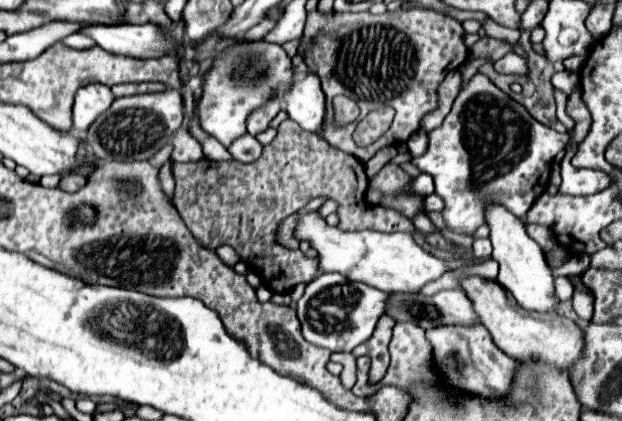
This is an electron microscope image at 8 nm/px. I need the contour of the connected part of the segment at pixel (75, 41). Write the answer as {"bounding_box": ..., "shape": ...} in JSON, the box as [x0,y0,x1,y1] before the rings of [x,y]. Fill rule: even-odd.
{"bounding_box":[64,32,96,48],"shape":[[[80,32],[64,38],[64,44],[70,48],[92,48],[92,46],[96,46],[96,42],[92,42],[92,38],[88,38],[88,34],[80,34]]]}

